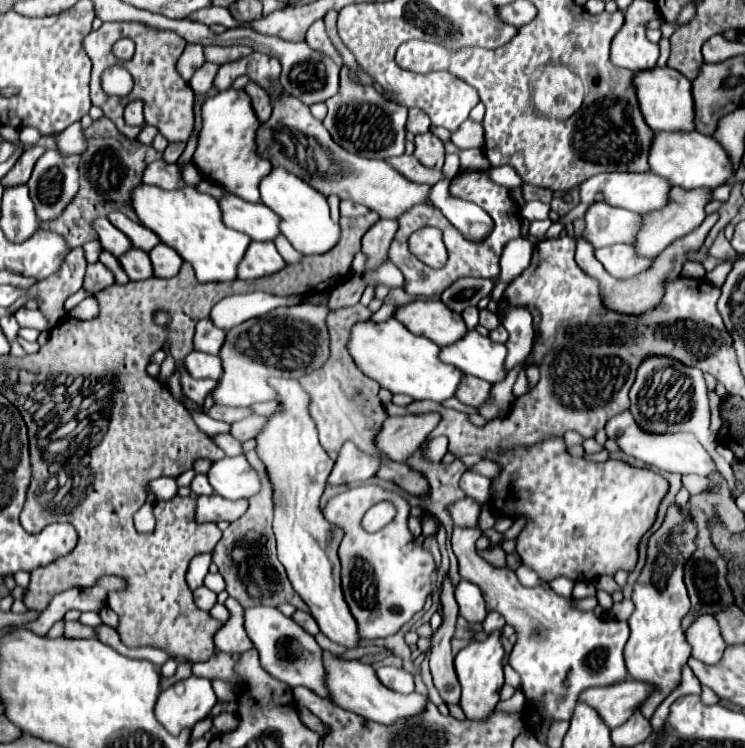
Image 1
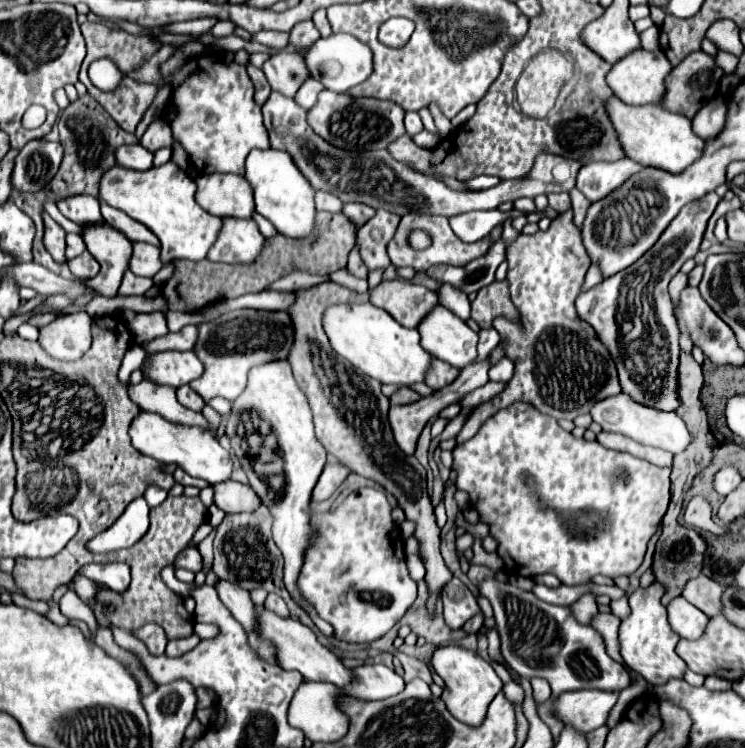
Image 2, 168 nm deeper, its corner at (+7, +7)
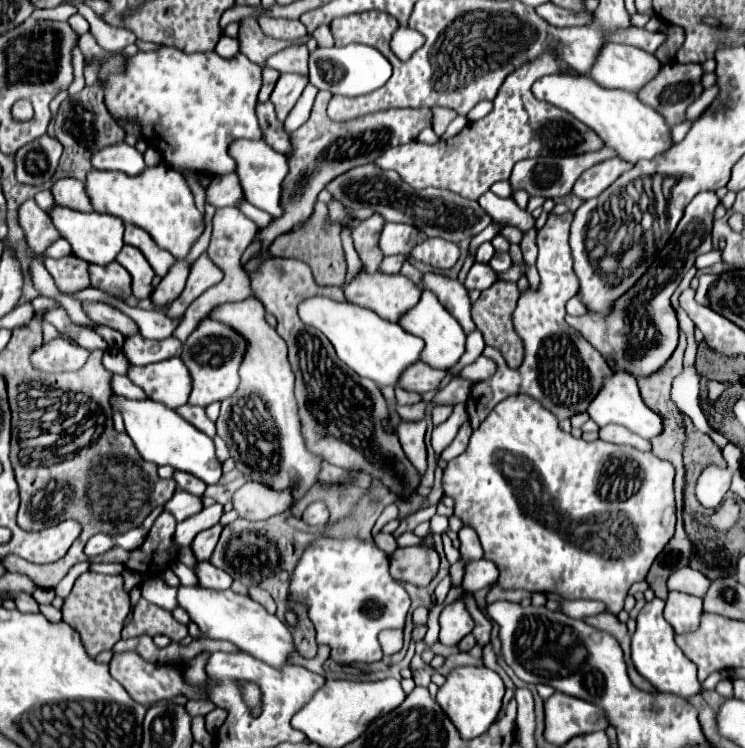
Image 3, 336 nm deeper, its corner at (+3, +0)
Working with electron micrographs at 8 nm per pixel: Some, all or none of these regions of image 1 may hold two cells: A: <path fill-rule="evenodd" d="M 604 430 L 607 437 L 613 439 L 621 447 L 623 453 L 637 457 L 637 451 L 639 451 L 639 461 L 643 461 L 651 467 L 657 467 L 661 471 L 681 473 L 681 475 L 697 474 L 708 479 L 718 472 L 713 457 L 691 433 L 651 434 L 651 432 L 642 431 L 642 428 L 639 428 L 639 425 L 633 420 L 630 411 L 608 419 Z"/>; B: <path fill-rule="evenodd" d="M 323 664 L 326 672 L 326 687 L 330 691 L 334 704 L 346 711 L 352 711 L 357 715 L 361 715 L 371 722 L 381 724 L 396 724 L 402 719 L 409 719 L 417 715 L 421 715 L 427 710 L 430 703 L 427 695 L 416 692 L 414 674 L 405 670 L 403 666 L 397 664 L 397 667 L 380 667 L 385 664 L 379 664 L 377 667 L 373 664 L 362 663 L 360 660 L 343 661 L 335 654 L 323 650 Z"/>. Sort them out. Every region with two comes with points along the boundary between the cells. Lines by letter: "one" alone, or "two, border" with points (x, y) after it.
A: one
B: two, border (376, 667), (375, 672), (378, 678), (386, 686), (403, 694), (415, 692)

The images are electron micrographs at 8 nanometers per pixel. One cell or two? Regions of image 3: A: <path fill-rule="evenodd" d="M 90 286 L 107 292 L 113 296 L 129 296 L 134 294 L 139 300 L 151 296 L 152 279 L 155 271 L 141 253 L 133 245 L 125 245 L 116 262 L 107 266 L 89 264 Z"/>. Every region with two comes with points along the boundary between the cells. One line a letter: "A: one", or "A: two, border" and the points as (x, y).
A: two, border (116, 262), (129, 275), (131, 292)

